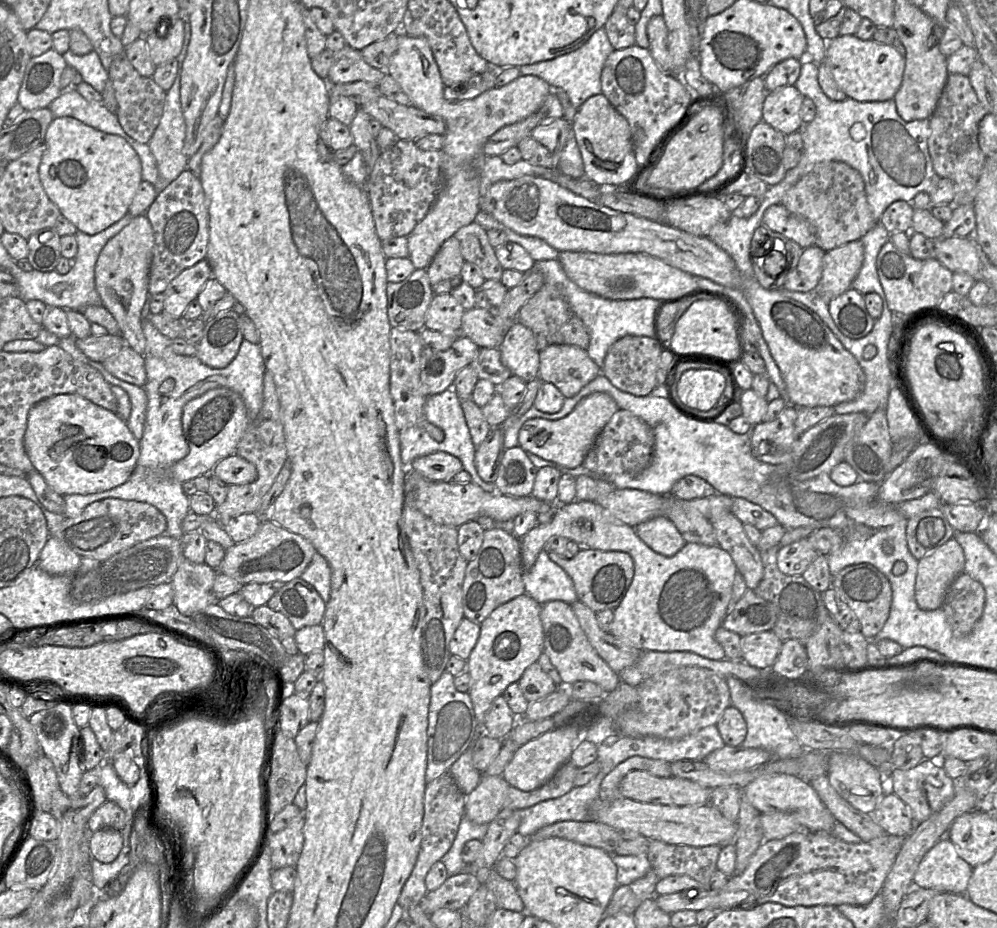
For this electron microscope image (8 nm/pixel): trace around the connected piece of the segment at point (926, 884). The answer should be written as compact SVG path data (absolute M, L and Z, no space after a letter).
M941 838L923 857L913 877L914 888L933 889L965 895L973 868L958 854L956 847L947 838Z

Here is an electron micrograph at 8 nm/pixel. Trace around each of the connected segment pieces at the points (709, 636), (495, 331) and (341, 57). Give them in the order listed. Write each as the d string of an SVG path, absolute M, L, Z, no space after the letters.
M573 501L559 504L549 523L536 525L520 543L522 568L529 570L539 553L552 536L566 537L581 548L602 551L621 551L629 554L634 562L633 580L620 604L613 610L614 619L610 633L620 641L641 651L689 651L712 660L726 658L723 647L716 641L715 632L731 609L732 587L738 572L730 554L719 547L686 543L675 555L666 557L656 553L637 535L635 528L617 520L596 502Z
M474 307L462 316L460 335L468 337L480 348L499 348L507 332L498 326L493 311Z
M346 45L334 52L334 63L326 81L329 85L364 81L372 86L378 86L385 74L386 71L370 66L359 50Z

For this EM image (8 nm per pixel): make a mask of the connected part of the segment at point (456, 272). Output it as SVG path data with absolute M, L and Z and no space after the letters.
M451 236L440 246L426 268L431 285L434 286L442 280L450 280L459 276L464 262L460 243L454 236Z

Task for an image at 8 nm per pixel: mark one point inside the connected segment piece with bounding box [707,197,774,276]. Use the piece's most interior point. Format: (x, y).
(734, 236)

